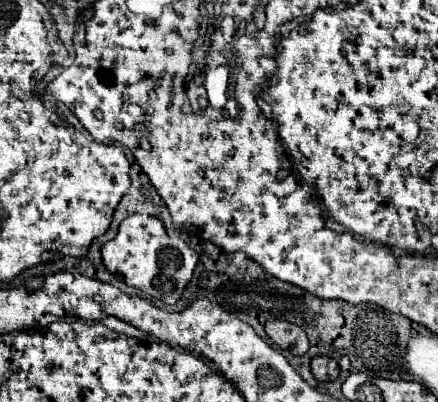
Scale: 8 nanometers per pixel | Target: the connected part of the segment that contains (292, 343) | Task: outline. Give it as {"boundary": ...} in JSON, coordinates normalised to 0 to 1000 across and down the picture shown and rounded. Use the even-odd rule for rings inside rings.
{"boundary":[[[612,796],[607,801],[607,831],[612,841],[635,856],[644,871],[658,871],[667,881],[699,881],[703,876],[703,841],[699,841],[699,826],[685,816],[685,811],[671,811],[667,801],[653,801],[653,796]]]}

